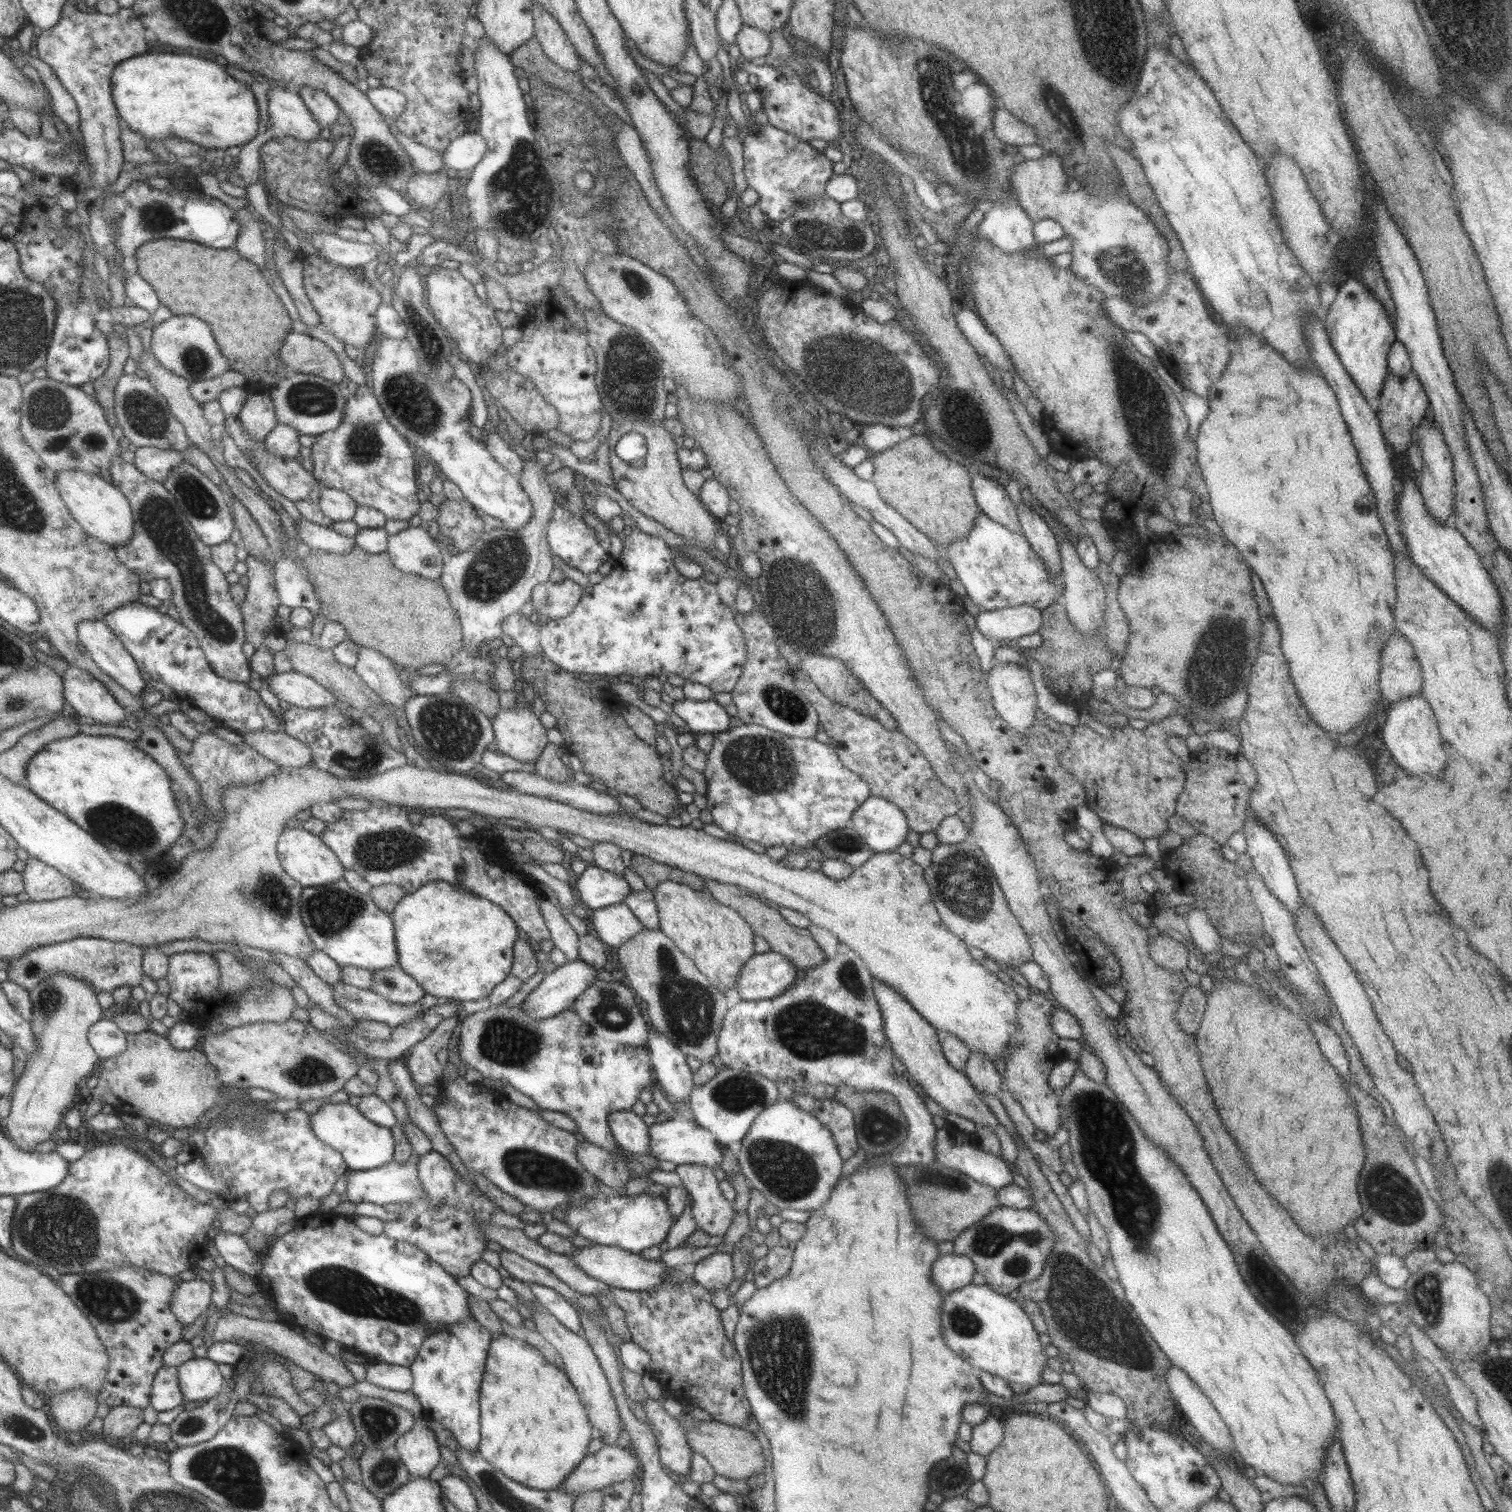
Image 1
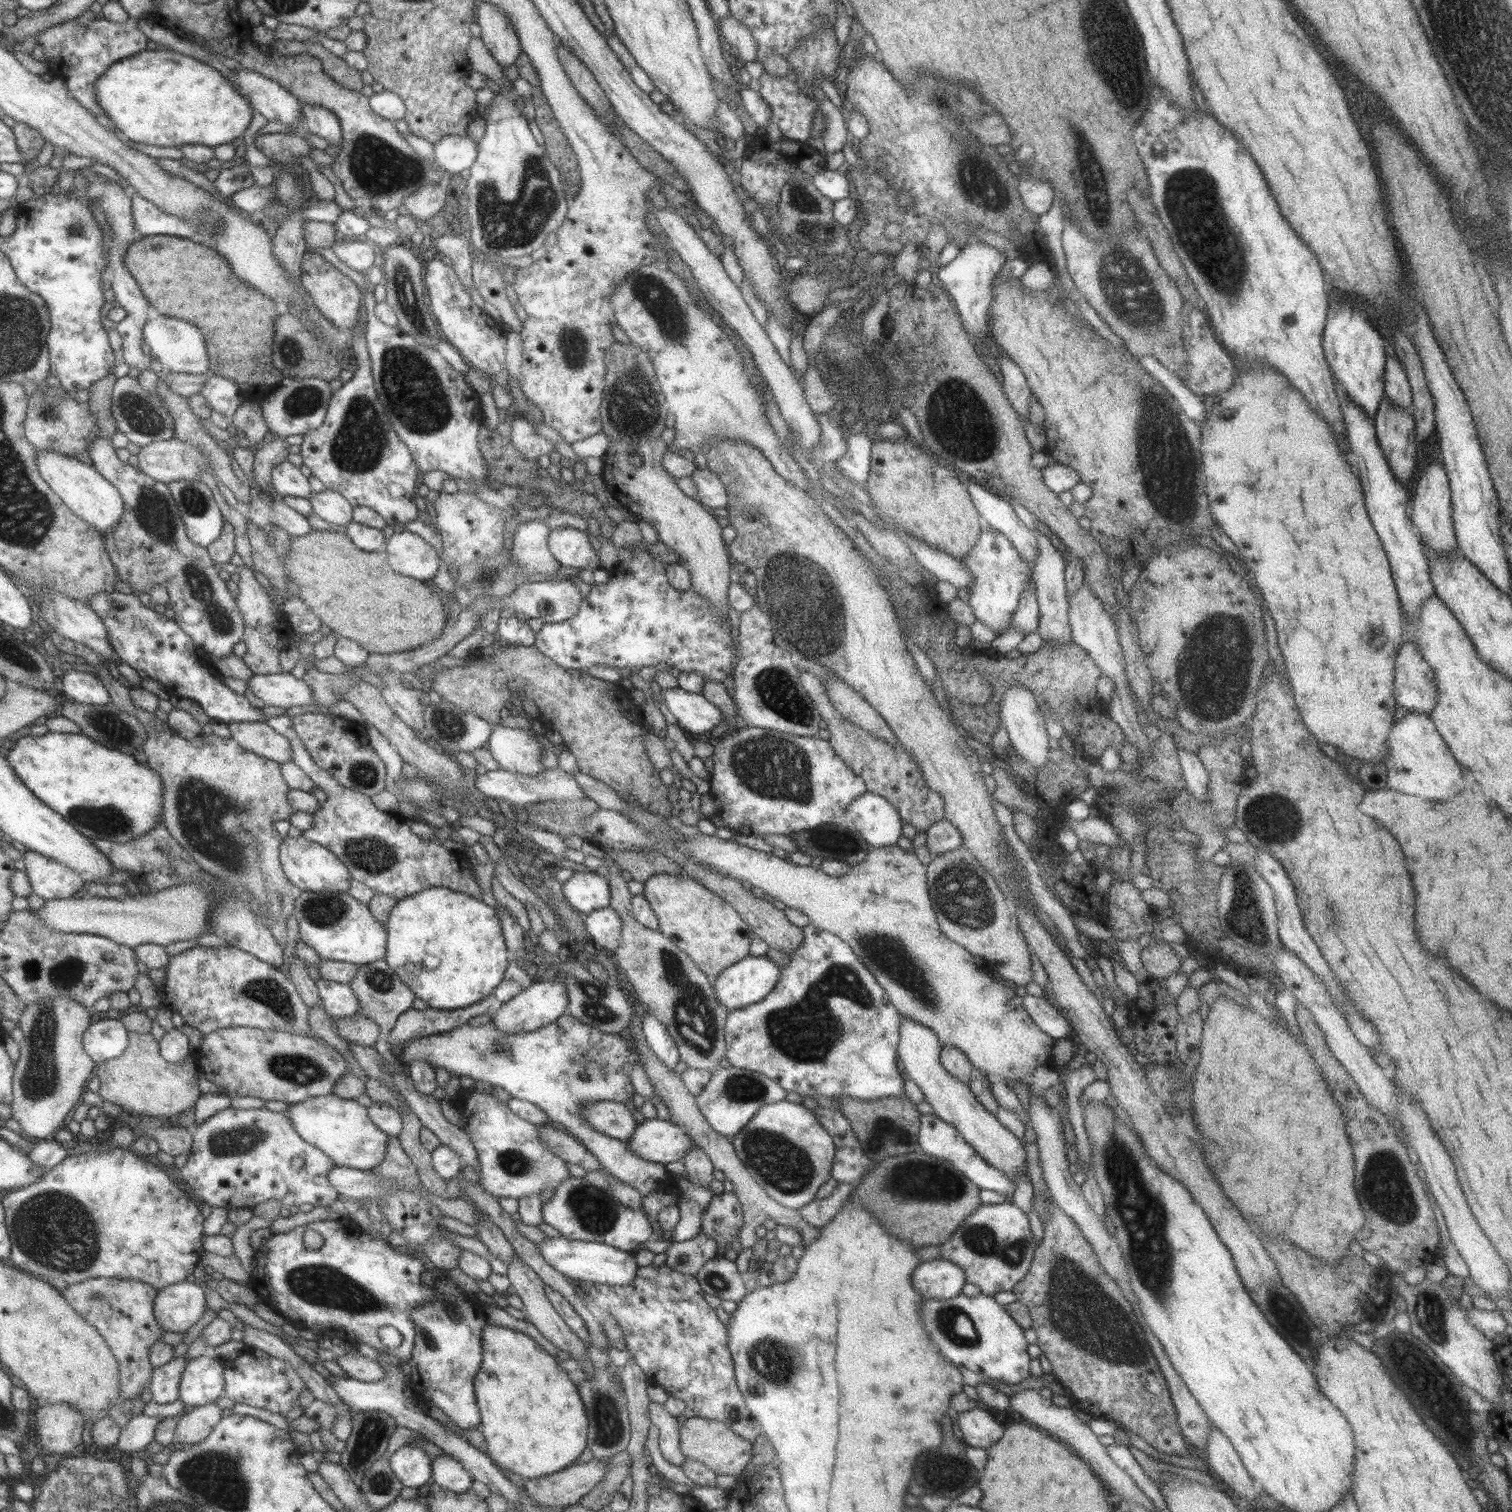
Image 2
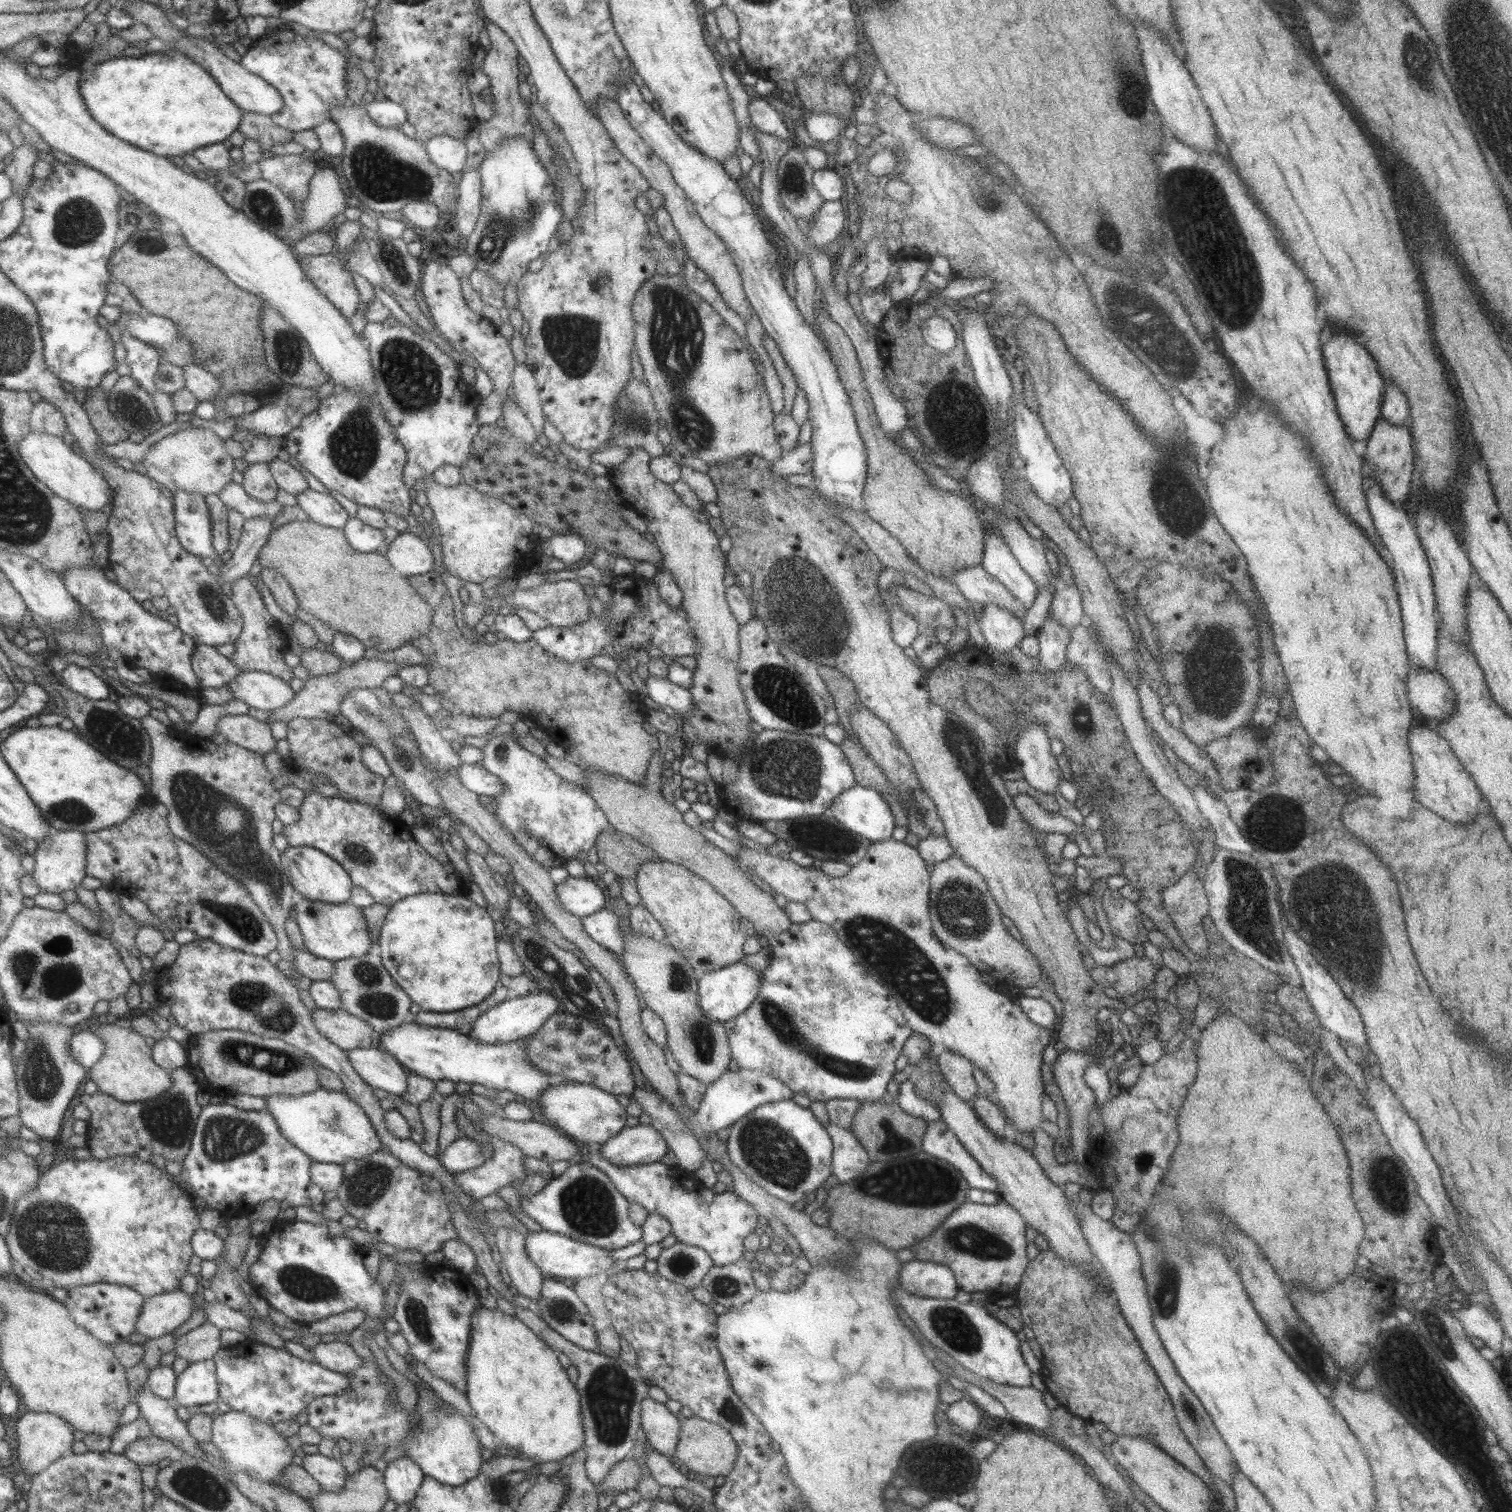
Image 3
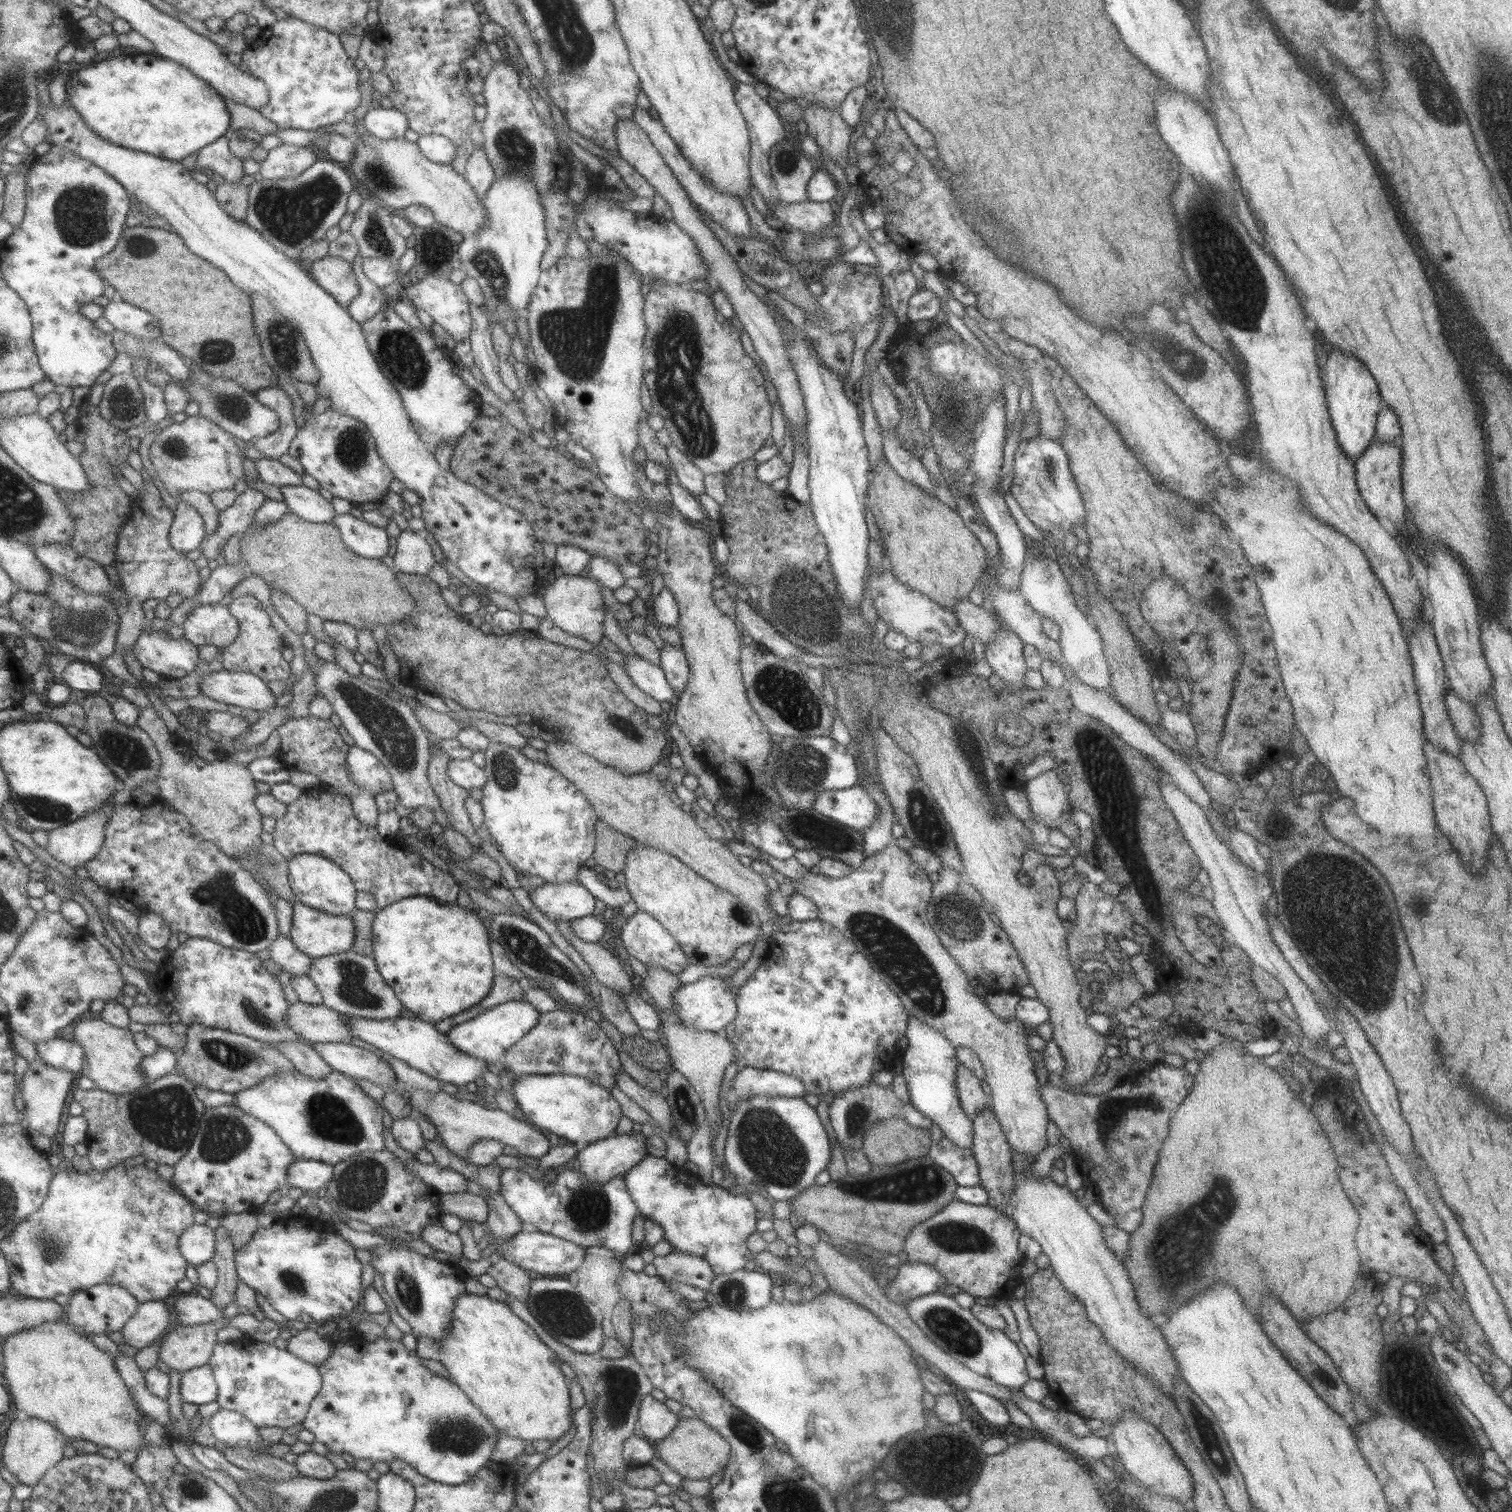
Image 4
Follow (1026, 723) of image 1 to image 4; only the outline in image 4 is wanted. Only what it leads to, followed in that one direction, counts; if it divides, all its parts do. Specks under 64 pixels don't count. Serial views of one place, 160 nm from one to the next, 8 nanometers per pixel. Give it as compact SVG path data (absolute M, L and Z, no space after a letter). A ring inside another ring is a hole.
M1053 769L1040 772L1027 780L1021 790L1028 798L1033 821L1045 828L1059 828L1062 822L1061 814L1067 810L1068 793L1063 789L1063 784Z

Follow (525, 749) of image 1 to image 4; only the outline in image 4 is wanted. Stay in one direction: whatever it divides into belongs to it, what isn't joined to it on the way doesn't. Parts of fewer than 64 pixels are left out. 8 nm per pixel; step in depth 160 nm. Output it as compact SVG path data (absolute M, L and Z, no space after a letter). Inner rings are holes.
M489 742L485 754L484 770L486 781L482 784L480 805L483 825L489 831L497 850L517 872L528 876L539 876L547 884L579 882L577 869L594 853L594 826L598 816L585 800L576 785L545 763L529 760L520 749Z

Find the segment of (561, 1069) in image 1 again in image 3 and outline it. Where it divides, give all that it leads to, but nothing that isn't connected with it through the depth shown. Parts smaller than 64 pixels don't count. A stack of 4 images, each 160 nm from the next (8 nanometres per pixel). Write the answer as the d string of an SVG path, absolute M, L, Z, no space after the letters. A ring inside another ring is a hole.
M410 1020L385 1030L381 1036L375 1033L374 1045L381 1046L408 1072L433 1082L450 1080L452 1083L482 1084L485 1089L507 1090L515 1096L539 1102L541 1092L553 1084L553 1078L529 1063L525 1055L527 1041L529 1038L526 1037L503 1044L483 1045L455 1029L421 1026ZM596 1145L585 1148L583 1156L589 1164L609 1177L628 1203L639 1204L648 1214L665 1216L676 1242L702 1248L715 1266L738 1263L742 1259L743 1239L753 1232L759 1223L756 1210L734 1192L715 1193L712 1189L705 1188L702 1183L696 1183L690 1173L675 1166L665 1166L661 1162L615 1167L599 1155Z

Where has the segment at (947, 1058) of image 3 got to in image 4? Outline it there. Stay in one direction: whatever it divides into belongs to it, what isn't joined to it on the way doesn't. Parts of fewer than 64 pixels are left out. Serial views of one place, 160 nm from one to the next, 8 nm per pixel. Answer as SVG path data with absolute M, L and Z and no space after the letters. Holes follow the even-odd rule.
M959 1063L955 1073L955 1090L957 1090L959 1106L973 1120L986 1109L985 1094L983 1094L978 1078L971 1070Z

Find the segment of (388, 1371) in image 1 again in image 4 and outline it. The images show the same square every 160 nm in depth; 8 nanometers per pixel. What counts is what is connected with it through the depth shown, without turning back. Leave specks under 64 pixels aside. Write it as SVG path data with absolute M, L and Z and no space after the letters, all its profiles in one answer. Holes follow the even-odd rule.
M312 1325L286 1340L287 1352L312 1365L321 1364L329 1356L331 1347L331 1340L318 1336Z

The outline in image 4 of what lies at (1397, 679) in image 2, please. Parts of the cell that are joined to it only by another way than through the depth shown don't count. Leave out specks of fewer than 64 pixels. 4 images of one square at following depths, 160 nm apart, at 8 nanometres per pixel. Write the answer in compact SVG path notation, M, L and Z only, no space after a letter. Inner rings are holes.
M1446 688L1442 699L1457 736L1464 742L1477 742L1481 736L1481 721L1478 714L1450 689Z

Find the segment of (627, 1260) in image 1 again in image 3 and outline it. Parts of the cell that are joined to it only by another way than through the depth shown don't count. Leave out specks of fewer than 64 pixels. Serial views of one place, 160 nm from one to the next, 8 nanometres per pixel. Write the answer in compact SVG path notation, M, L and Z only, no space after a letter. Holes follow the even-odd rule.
M529 1231L524 1236L524 1249L528 1259L548 1278L576 1279L606 1271L614 1261L609 1256L609 1250L599 1246L577 1242L572 1238L553 1232Z

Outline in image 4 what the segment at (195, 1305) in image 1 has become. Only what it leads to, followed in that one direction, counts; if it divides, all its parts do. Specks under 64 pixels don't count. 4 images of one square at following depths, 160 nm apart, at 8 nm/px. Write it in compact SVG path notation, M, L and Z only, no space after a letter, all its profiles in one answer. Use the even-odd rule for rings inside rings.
M163 1301L140 1304L139 1311L120 1330L124 1342L131 1346L132 1351L147 1348L167 1330L170 1315L174 1314L169 1313Z

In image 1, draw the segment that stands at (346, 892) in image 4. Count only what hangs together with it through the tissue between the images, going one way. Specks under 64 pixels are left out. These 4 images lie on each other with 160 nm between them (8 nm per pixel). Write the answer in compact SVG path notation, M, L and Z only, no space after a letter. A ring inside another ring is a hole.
M301 827L285 829L276 842L276 853L282 869L299 886L323 886L337 882L344 875L344 866L339 862L334 852L320 839Z

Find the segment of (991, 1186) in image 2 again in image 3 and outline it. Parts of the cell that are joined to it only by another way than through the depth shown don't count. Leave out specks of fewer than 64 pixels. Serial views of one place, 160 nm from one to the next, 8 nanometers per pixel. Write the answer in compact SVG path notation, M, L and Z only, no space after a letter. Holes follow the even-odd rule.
M941 1118L926 1123L922 1152L952 1165L971 1188L996 1192L996 1182L979 1167Z

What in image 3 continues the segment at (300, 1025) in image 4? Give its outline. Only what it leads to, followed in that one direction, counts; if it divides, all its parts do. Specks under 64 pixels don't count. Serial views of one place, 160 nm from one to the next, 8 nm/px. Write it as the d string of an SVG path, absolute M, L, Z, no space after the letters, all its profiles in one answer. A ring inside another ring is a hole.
M317 1007L310 1012L313 1027L343 1051L368 1048L375 1044L375 1032L369 1024L344 1010Z

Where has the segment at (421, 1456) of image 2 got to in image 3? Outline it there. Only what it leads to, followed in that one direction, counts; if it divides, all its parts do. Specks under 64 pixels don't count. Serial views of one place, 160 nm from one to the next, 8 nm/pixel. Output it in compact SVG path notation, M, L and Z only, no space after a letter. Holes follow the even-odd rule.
M404 1455L386 1463L382 1473L386 1495L397 1505L413 1501L425 1477L421 1469Z

